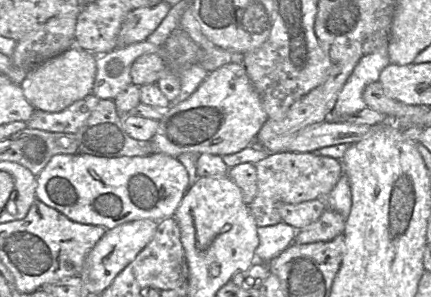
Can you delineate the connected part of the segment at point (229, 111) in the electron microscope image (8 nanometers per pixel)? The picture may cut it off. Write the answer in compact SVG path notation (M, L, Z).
M239 58L209 72L189 98L178 104L171 104L164 110L151 141L155 153L173 157L183 153L226 156L240 152L253 144L267 118L260 97Z

